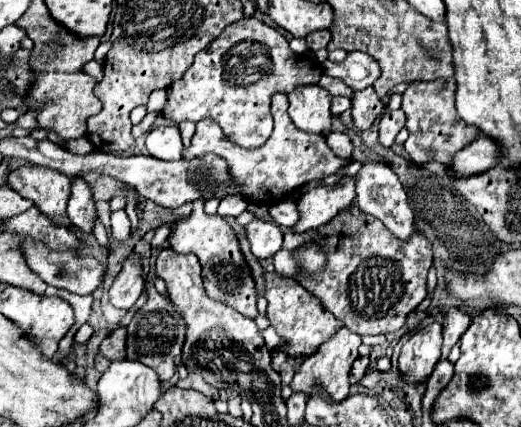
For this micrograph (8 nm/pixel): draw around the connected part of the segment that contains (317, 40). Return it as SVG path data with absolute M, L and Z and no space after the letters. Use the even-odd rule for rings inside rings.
M318 30L318 32L310 32L306 36L306 44L312 52L320 50L320 48L326 48L330 42L330 30Z

